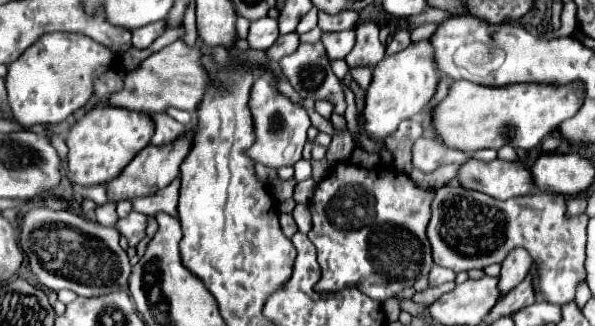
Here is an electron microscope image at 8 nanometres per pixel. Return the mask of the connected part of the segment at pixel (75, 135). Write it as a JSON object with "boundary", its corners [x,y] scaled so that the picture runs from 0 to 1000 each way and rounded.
{"boundary":[[[183,319],[153,331],[113,411],[113,546],[133,571],[187,558],[207,528],[227,472],[250,442],[254,405],[261,405],[261,387],[254,380],[250,350]]]}

